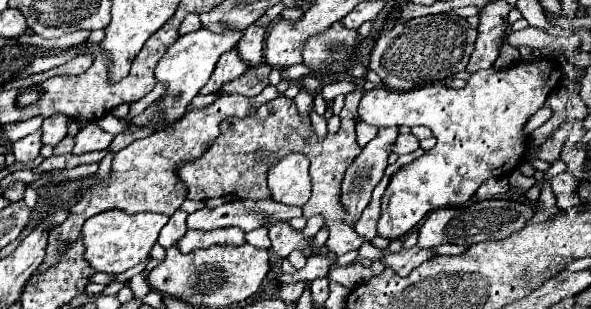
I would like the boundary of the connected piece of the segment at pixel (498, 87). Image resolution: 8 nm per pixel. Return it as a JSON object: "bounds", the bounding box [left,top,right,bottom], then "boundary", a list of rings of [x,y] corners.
{"bounds":[358,62,566,238],"boundary":[[[522,62],[516,66],[510,66],[506,70],[480,70],[470,76],[466,82],[466,88],[454,90],[440,84],[424,86],[410,92],[396,92],[396,90],[384,90],[374,88],[366,92],[358,106],[358,116],[372,126],[426,126],[432,128],[436,134],[436,146],[428,150],[424,156],[416,158],[414,162],[402,166],[398,172],[392,174],[390,184],[382,196],[382,216],[378,220],[378,236],[382,238],[400,238],[406,232],[410,232],[428,212],[444,206],[460,206],[464,204],[482,182],[494,176],[508,176],[516,170],[516,166],[522,162],[526,152],[526,136],[522,134],[522,126],[526,120],[544,106],[546,96],[558,86],[562,78],[562,70],[566,72],[564,62]]]}

